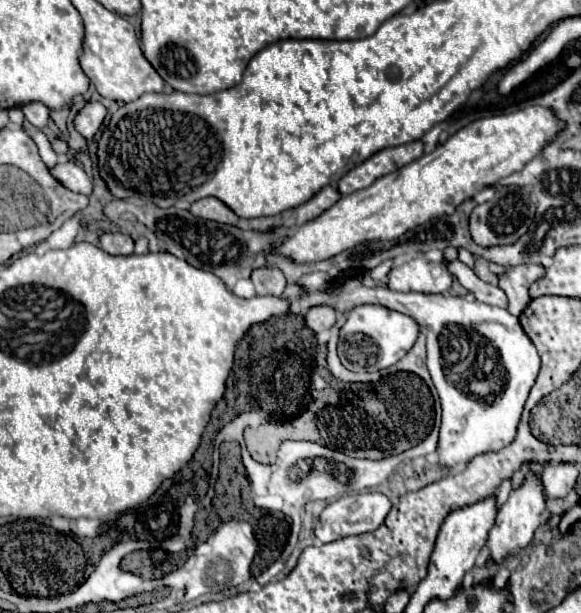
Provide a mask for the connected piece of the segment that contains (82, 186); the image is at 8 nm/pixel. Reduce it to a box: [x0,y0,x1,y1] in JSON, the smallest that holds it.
[51,162,93,196]

